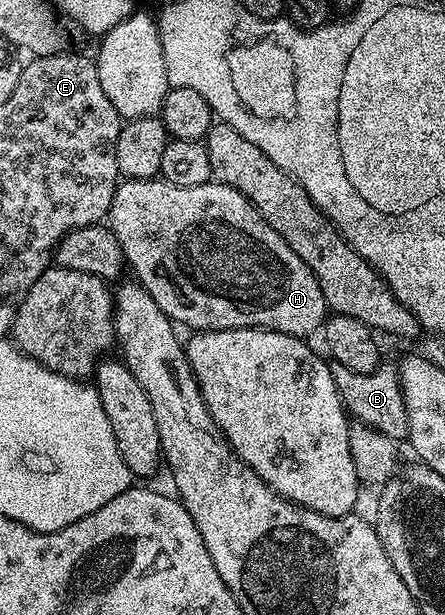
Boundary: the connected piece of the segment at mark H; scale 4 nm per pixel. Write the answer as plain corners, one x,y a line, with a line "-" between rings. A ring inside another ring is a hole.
161,177
145,178
144,180
127,178
119,181
118,187
114,189
108,226
114,231
116,240
122,246
122,254
126,257
129,269
134,269
133,277
142,283
142,287
149,292
152,300
156,300
156,304
160,304
160,308
170,319
175,323
183,322
184,325
191,326
189,328
191,331
261,328
306,340
311,337
309,334
314,334
317,330
319,333
328,318
324,292
320,292
320,284
316,280
316,276
312,276
308,264
304,260
300,260
300,256
296,256
296,252
292,252
292,248
288,248
288,244
280,236
280,232
276,232
276,228
272,228
272,224
268,224
268,220
264,220
264,216
260,216
258,209
240,191
228,184
211,180
204,184
196,184
196,188
184,188
167,182

